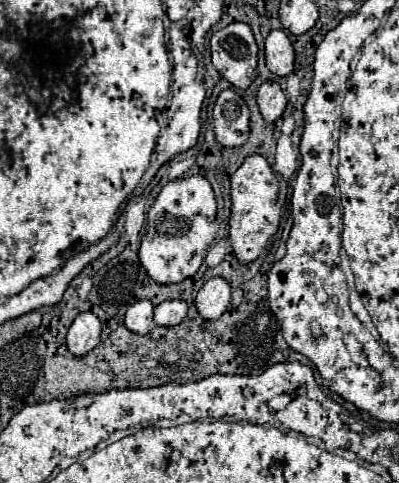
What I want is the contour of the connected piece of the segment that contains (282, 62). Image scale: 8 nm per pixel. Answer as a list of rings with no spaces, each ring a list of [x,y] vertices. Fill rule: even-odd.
[[[274,29],[266,37],[266,65],[278,77],[286,77],[294,71],[294,49],[282,29]]]

